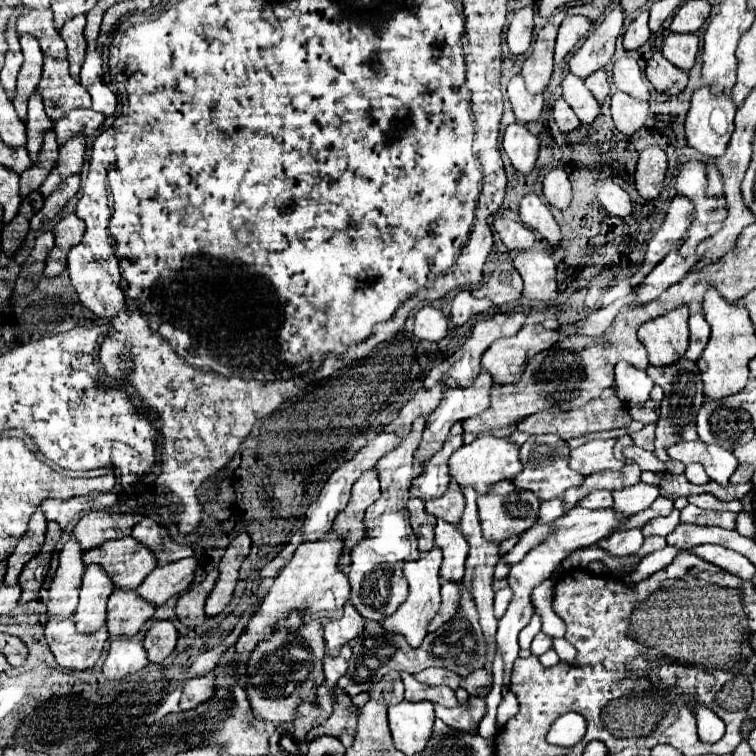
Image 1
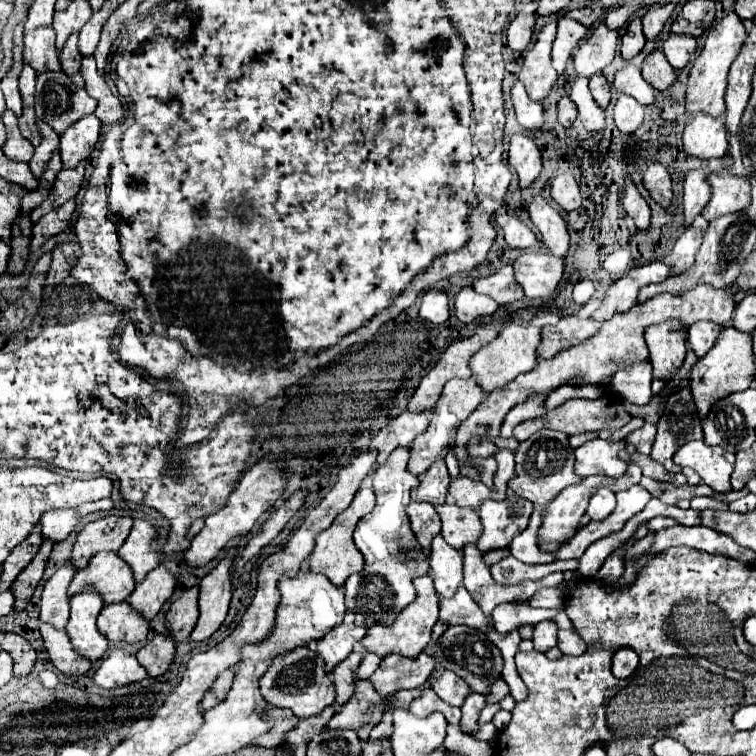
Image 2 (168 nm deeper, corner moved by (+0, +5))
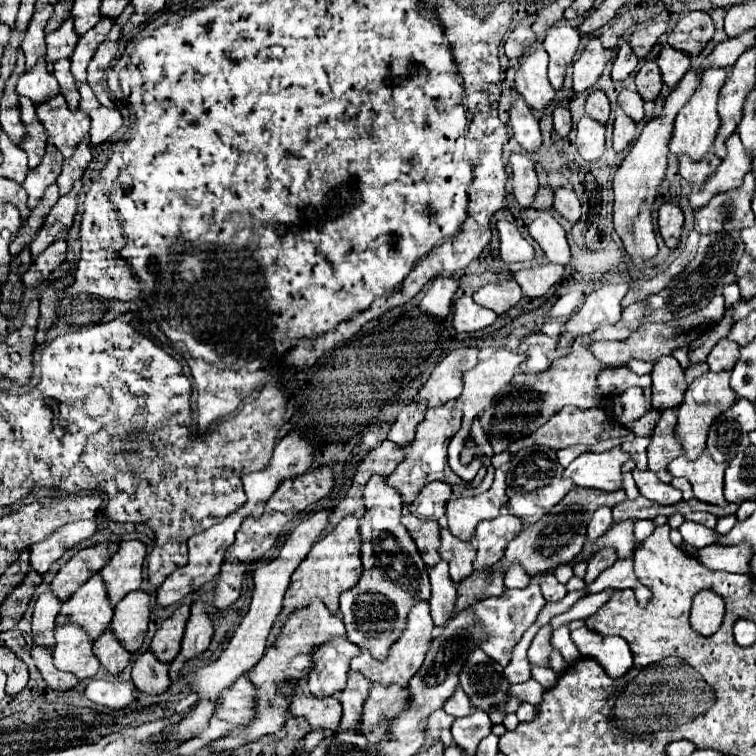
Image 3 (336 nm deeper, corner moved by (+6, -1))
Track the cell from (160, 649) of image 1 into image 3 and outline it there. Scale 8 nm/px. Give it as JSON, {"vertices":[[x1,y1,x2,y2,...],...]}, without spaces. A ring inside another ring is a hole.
{"vertices":[[150,650,140,654,132,668,132,682,140,692,160,694,170,686,168,664,160,662]]}

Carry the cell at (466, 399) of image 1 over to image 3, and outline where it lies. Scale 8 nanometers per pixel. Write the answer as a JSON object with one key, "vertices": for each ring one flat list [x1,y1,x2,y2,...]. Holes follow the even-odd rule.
{"vertices":[[446,402,446,404,436,406,436,408,430,408,426,412,424,422,416,428,416,438,410,444,410,452,396,466,396,470,386,478,386,482,392,488,398,488,398,492,402,494,404,504,414,502,416,496,418,496,418,492,428,482,440,480,440,482,448,482,448,484,462,484,462,478,458,478,450,470,450,466,448,466,448,452,446,452,446,448,450,444,450,438,460,430,460,426,462,426,462,412,454,410,454,402]]}

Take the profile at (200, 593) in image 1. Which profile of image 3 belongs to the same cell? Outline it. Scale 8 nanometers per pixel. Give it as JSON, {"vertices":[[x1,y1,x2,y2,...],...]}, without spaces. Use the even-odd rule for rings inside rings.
{"vertices":[[182,604,180,608,176,608,176,612,170,618,162,622,160,630,154,634,150,644,150,650,158,656,158,660,172,662,174,656,180,652,180,642,188,618,190,618,190,606]]}

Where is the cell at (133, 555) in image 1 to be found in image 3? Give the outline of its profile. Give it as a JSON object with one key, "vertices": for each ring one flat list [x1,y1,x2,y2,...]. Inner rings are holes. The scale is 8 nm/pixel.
{"vertices":[[96,572,82,588,62,602,58,624,66,620,82,624,82,628,90,632,90,640,96,640,110,626,112,610,114,606,106,594,106,584,100,572]]}

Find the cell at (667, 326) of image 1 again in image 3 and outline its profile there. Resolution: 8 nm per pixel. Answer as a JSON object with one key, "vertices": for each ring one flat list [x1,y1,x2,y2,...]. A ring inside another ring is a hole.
{"vertices":[[660,356,652,368,652,408,674,408,686,392,684,368,672,356]]}

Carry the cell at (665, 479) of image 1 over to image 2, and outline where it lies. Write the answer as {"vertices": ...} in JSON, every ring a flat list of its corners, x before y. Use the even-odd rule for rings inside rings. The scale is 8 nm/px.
{"vertices":[[646,476,640,480,640,486,644,486,654,498,662,500,664,504,676,504,682,498,692,500,694,496,710,496,710,498,716,498,716,500,732,502,732,500,738,500,738,498,742,498,742,496,748,494,748,488,742,488,740,492,732,490,732,492,726,492,726,494,718,494,718,492,714,492,706,484,698,484,698,486,674,486,670,482,656,482,656,480,646,478]]}

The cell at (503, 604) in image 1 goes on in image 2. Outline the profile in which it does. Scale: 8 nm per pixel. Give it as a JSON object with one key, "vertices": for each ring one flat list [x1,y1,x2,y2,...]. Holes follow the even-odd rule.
{"vertices":[[500,604,492,612,494,628,500,634,506,634,524,624,536,625,544,620,552,620,561,608,543,609,527,605]]}

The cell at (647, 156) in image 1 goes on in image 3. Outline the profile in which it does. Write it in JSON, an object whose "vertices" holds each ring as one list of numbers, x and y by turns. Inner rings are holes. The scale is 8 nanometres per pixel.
{"vertices":[[662,204,658,210,658,228,668,248,676,248,682,234,682,210,674,204]]}

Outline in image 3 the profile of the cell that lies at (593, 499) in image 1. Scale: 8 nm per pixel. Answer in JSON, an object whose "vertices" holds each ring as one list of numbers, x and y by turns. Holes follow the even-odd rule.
{"vertices":[[608,506,596,508,592,514,592,520,588,522,588,538,602,536,602,532,606,532,606,528,610,524,612,524,612,508,608,508]]}

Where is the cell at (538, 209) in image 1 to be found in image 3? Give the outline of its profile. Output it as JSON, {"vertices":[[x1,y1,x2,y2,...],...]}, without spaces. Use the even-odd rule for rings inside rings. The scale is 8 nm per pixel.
{"vertices":[[542,210,538,214,538,218,528,226,528,232,538,242,538,246,544,250,550,262,556,262,562,266,568,264,570,246,566,240,566,232,548,210]]}

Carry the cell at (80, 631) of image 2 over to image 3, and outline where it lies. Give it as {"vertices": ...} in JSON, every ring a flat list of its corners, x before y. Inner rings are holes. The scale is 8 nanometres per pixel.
{"vertices":[[74,622,56,626,54,664,58,670,76,674,80,680,90,678,98,672,100,662,92,652,92,640,86,630]]}

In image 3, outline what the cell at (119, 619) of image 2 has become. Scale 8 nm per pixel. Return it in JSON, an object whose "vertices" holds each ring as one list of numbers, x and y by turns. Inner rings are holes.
{"vertices":[[110,628,104,630,104,634,100,634,98,640,94,640,94,654,102,662,102,666,112,674,122,672,126,668,126,664,130,662,130,656,132,656,120,644,120,640,116,640,116,636]]}

